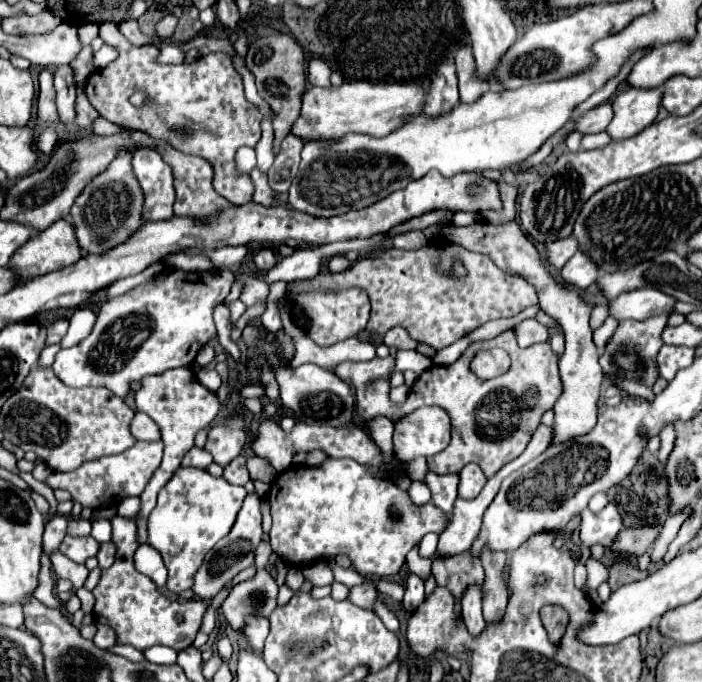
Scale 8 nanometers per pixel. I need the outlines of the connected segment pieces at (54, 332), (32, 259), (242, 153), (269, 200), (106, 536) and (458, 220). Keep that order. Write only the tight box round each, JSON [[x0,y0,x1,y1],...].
[[46,317,68,345],[8,219,82,281],[236,147,256,175],[250,169,274,205],[91,519,112,543],[451,211,483,226]]

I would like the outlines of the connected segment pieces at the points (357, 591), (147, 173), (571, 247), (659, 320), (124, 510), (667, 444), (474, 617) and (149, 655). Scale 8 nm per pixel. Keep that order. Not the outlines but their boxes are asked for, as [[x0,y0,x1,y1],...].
[[350,583,378,609],[132,149,174,221],[546,237,578,269],[600,313,668,399],[118,497,140,517],[658,425,676,461],[462,587,486,637],[143,645,177,664]]

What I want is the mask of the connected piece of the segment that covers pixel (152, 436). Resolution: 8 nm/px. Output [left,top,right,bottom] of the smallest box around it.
[130,411,160,441]

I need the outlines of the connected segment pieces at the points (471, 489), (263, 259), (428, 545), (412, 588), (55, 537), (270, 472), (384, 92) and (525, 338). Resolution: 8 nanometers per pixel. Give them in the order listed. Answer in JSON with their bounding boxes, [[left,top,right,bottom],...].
[[458,463,486,499],[254,247,276,271],[418,533,438,557],[404,575,424,611],[44,515,68,553],[246,456,278,484],[290,81,426,141],[514,319,550,347]]

